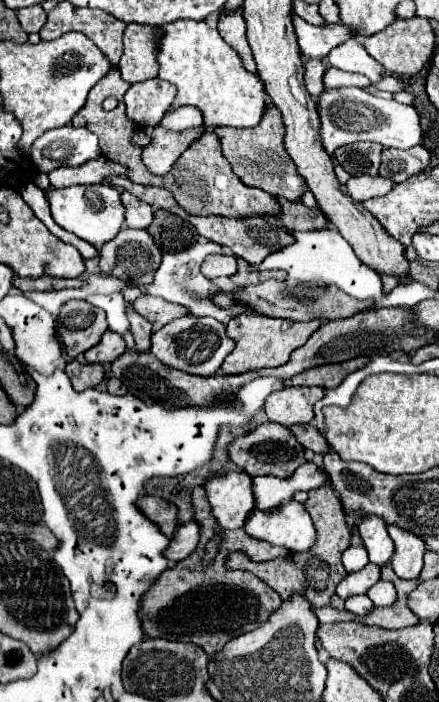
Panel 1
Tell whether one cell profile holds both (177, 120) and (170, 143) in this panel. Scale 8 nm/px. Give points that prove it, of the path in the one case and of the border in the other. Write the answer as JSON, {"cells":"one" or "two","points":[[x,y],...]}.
{"cells":"two","points":[[158,125],[162,129],[174,133],[185,133],[186,131],[192,129],[205,128]]}

